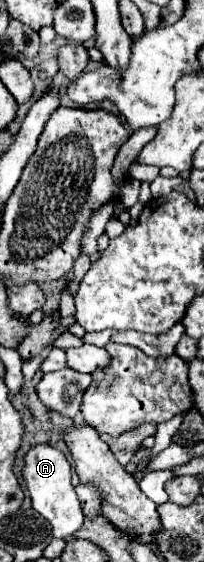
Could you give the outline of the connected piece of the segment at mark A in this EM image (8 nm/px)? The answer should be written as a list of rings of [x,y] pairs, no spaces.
[[[36,444],[32,446],[22,462],[22,478],[26,482],[26,488],[32,498],[32,506],[36,512],[40,512],[42,518],[46,518],[52,524],[52,536],[54,538],[66,538],[74,534],[82,522],[84,514],[78,502],[78,496],[70,484],[70,462],[58,448],[50,444]]]

